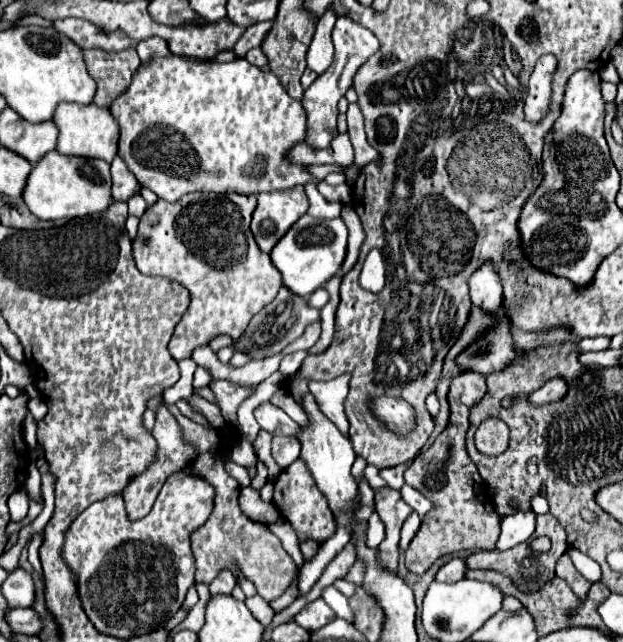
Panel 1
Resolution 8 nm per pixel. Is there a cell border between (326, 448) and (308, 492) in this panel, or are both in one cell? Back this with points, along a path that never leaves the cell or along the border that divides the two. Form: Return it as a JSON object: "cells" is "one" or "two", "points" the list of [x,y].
{"cells":"two","points":[[299,458],[307,464],[307,468],[311,471],[319,490],[326,496],[338,526]]}

